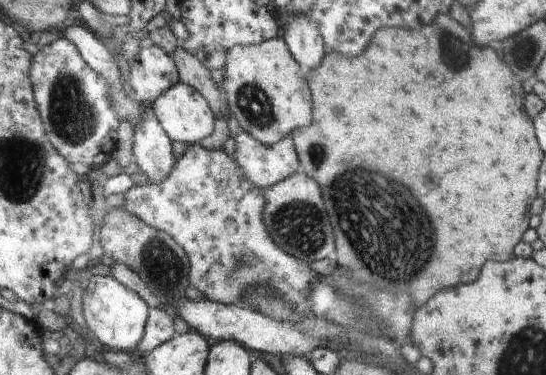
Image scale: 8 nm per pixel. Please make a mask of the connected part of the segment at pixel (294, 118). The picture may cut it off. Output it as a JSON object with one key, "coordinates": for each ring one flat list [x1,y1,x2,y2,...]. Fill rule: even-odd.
{"coordinates":[[271,38,261,44,234,45,226,56,222,87,235,128,250,133,263,145,279,143,293,129,307,127,313,119,313,94,303,79,299,64,283,38]]}

